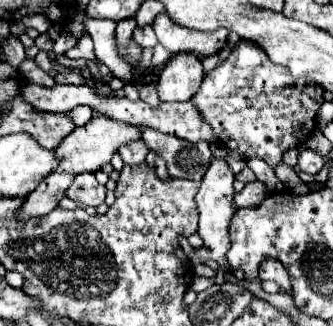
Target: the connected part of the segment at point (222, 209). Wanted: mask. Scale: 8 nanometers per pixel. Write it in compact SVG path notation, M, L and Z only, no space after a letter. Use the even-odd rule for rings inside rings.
M213 157L211 167L207 169L207 173L205 173L203 181L201 181L201 187L199 187L197 195L195 195L195 203L197 203L197 211L199 211L199 231L197 233L203 239L203 249L207 249L207 255L211 259L215 259L225 273L233 273L233 269L229 267L225 255L227 255L227 247L229 247L227 227L229 227L231 217L237 211L235 201L233 201L235 199L235 189L232 188L235 177L230 171L231 169L225 161Z

